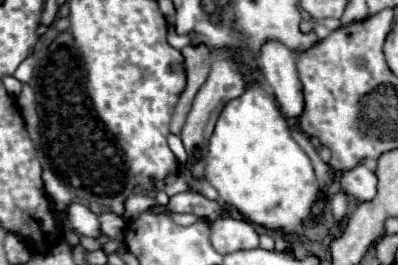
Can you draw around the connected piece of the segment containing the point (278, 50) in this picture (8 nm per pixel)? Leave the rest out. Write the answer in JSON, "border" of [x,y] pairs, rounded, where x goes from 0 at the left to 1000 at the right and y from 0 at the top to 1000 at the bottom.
{"border":[[[676,147],[656,170],[651,245],[696,366],[711,434],[746,449],[746,434],[756,434],[761,374],[756,306],[741,260],[741,200],[696,147]]]}

